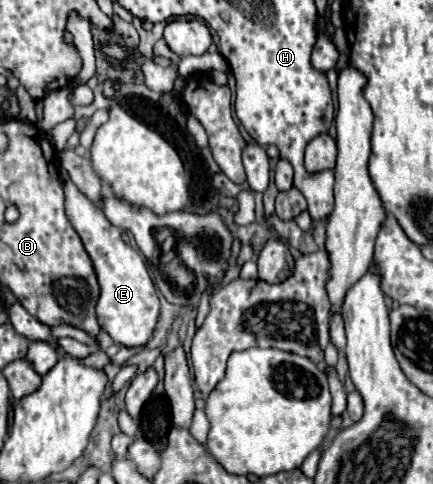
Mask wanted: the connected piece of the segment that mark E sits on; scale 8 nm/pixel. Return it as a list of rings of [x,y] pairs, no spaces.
[[[60,170],[60,180],[64,184],[66,216],[72,222],[74,230],[78,230],[78,236],[82,238],[84,248],[90,254],[98,274],[100,282],[100,300],[96,304],[98,324],[102,326],[102,330],[110,334],[110,338],[116,344],[128,348],[146,346],[154,336],[154,328],[160,314],[160,302],[142,256],[120,238],[120,230],[108,222],[104,212],[74,186],[66,170]]]

